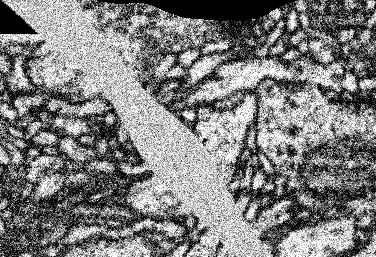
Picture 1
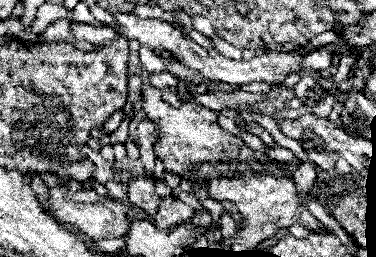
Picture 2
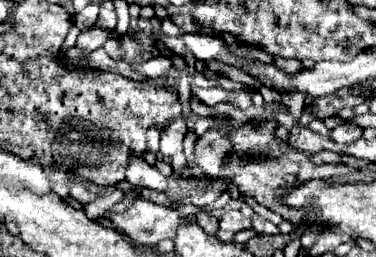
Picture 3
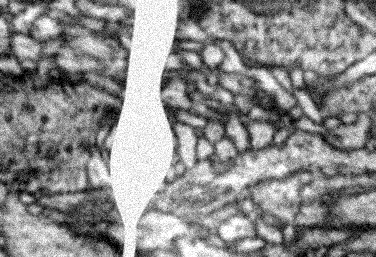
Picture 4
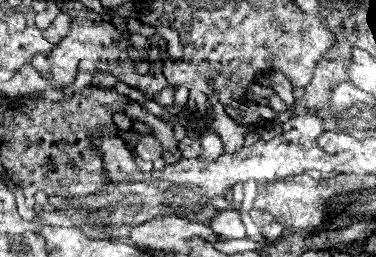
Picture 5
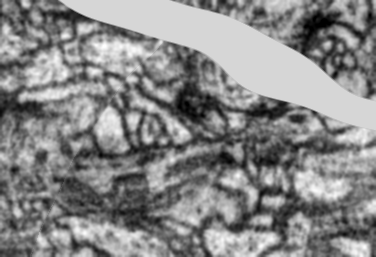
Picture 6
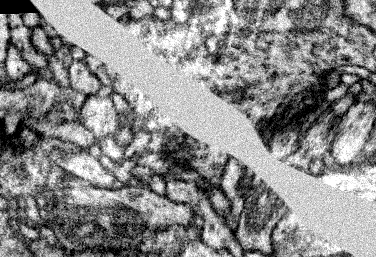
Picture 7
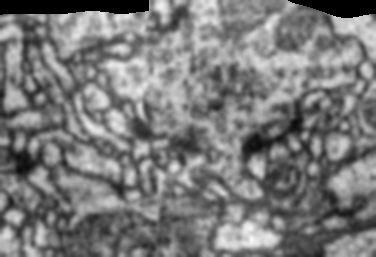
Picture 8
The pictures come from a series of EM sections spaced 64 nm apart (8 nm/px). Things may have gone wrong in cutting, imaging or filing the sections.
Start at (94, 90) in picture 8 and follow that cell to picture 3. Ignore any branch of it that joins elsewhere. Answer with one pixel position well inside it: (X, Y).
(108, 20)

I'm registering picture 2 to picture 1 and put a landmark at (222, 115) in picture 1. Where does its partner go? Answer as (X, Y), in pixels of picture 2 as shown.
(163, 78)

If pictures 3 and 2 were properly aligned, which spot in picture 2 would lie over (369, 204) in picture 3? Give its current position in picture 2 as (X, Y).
(307, 196)

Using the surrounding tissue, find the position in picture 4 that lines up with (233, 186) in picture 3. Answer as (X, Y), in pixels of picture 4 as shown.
(238, 196)

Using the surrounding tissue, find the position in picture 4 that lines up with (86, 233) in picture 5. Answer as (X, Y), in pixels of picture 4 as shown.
(65, 230)

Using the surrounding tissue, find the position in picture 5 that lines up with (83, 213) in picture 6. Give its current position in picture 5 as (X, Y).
(78, 231)

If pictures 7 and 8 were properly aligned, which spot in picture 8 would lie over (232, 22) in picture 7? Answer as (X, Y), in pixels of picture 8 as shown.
(220, 33)

